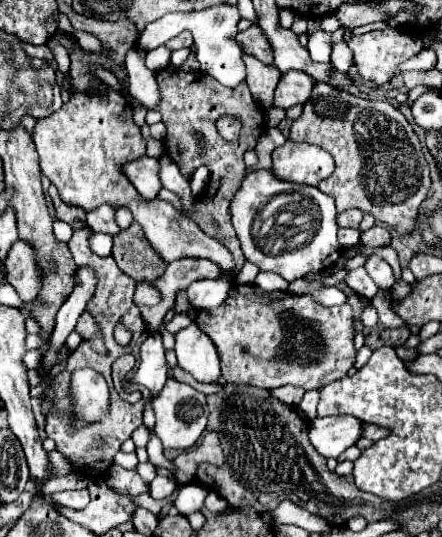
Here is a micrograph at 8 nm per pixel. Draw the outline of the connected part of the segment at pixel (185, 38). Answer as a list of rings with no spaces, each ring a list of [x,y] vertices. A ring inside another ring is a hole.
[[[182,31],[180,35],[176,35],[174,39],[166,41],[166,47],[170,51],[176,51],[176,49],[182,49],[182,47],[190,47],[192,45],[192,37],[190,37],[190,31]]]

